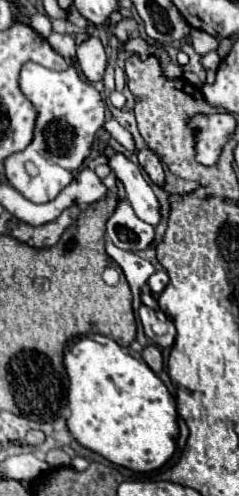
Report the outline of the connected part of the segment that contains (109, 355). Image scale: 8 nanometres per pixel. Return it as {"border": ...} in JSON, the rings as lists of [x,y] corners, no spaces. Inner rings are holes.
{"border":[[[94,333],[94,335],[76,337],[64,349],[64,365],[70,379],[70,389],[68,389],[70,417],[66,421],[66,427],[74,441],[102,455],[110,463],[132,469],[136,473],[160,469],[174,455],[176,433],[180,433],[176,401],[168,393],[160,377],[144,361],[134,359],[114,339]]]}

